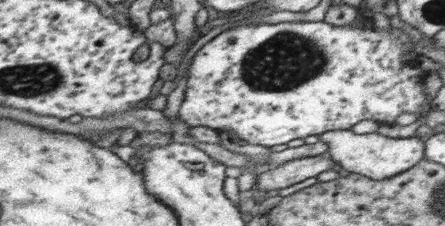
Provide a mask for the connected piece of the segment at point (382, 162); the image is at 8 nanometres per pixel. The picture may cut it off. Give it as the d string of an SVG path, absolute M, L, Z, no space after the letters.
M331 130L319 135L319 139L327 144L331 159L338 167L380 181L393 178L397 174L401 175L401 172L407 172L417 166L425 158L423 141L427 137L388 138L375 132L359 135L351 130Z

